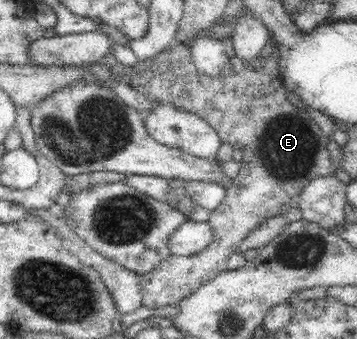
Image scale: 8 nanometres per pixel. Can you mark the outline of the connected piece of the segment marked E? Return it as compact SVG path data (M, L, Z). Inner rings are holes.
M172 43L171 46L169 46L165 51L158 53L154 58L139 61L139 65L135 65L132 71L130 67L125 67L119 63L119 61L117 61L117 59L113 57L113 54L110 52L108 52L102 59L100 59L102 64L110 64L110 68L114 68L114 70L120 70L120 72L129 72L132 74L134 77L130 78L129 85L137 92L143 94L145 98L148 98L150 101L156 100L156 102L170 102L177 108L182 108L183 110L197 114L197 116L204 118L206 122L209 123L217 133L219 133L219 137L223 143L228 143L231 147L243 151L243 161L240 163L242 169L239 170L239 174L237 174L237 177L233 179L232 184L226 188L227 194L225 196L225 200L223 200L223 204L221 204L221 206L219 206L215 212L211 212L211 216L208 219L208 223L211 225L211 227L213 227L213 240L211 240L207 248L204 248L201 252L198 252L193 256L180 257L170 254L169 258L162 260L162 264L159 264L158 268L151 270L151 272L147 273L146 275L141 275L140 287L141 292L143 293L142 306L156 309L160 306L179 304L182 299L184 299L186 296L189 296L194 290L197 290L197 288L201 287L207 282L211 282L215 276L218 276L221 274L221 272L228 270L227 264L229 257L233 255L234 252L239 251L239 247L241 246L243 239L251 232L251 230L257 228L258 224L261 224L264 220L270 219L273 216L284 215L285 212L289 212L289 210L293 210L293 208L298 208L301 194L304 192L304 188L306 187L307 183L310 183L310 181L314 180L316 177L333 174L332 161L330 160L331 156L329 151L326 149L327 136L321 130L319 125L317 125L317 123L315 123L315 121L309 117L309 114L307 114L305 111L295 108L293 105L291 105L291 102L287 100L285 91L283 91L283 82L279 74L279 59L280 54L277 46L275 46L275 50L272 52L272 56L262 61L259 59L259 57L257 57L255 60L243 60L234 55L227 61L227 64L223 67L223 70L220 72L220 74L214 77L197 72L197 69L191 60L190 48L185 47L185 45L181 45L181 43Z

